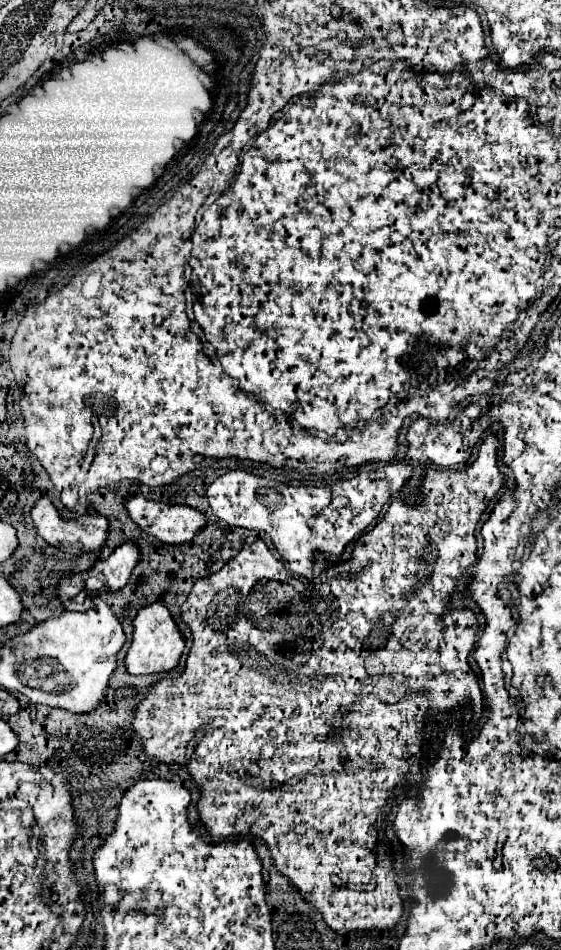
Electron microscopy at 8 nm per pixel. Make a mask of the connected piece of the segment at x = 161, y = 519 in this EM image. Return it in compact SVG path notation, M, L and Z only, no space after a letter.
M141 494L129 496L125 502L129 516L147 534L165 544L187 544L205 528L205 514L191 506L171 506L145 500Z

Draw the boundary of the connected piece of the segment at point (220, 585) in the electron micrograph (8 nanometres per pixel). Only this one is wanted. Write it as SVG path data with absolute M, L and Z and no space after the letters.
M489 434L489 436L485 436L485 440L483 440L481 446L483 446L483 448L481 448L481 452L479 452L479 458L477 458L467 470L457 472L457 470L451 470L451 468L429 468L429 470L425 472L425 480L423 480L423 496L425 496L425 498L423 498L421 504L409 506L409 504L405 504L403 500L395 500L395 502L389 506L385 518L383 518L373 530L369 530L365 536L359 538L357 546L353 548L353 560L331 566L325 574L321 574L321 576L315 578L313 582L307 580L307 578L303 578L303 576L297 576L297 574L293 574L293 572L287 572L287 568L283 566L283 562L271 554L271 550L267 548L267 544L265 544L263 540L257 540L257 542L253 542L251 546L245 544L245 546L241 548L241 552L239 552L233 560L229 560L217 574L213 574L213 576L209 576L209 578L203 578L203 580L197 580L195 586L193 586L193 590L191 590L191 594L189 594L189 598L187 598L185 604L181 606L181 618L189 624L189 628L191 628L191 632L193 632L197 644L195 644L195 648L191 648L189 658L187 658L187 668L185 668L185 672L179 676L179 680L187 682L187 692L191 692L191 690L193 690L193 684L191 684L189 676L207 676L207 670L213 666L211 656L213 656L213 652L215 652L215 694L217 694L217 698L219 698L219 696L225 698L225 700L223 700L223 702L225 702L225 726L219 728L219 730L215 730L215 732L211 732L211 734L207 734L207 736L203 738L203 742L201 742L199 746L196 746L195 751L191 755L191 759L183 762L183 764L189 768L189 774L191 774L191 776L199 782L199 786L201 786L201 800L199 800L199 804L197 804L197 812L199 812L201 820L205 822L209 836L211 836L215 842L217 842L217 840L225 840L225 838L239 838L239 836L241 836L241 838L243 838L243 836L261 838L268 846L271 856L273 856L273 862L275 862L275 866L277 866L277 870L279 870L281 874L285 874L285 876L299 888L301 896L303 896L309 904L313 904L313 906L323 914L323 920L325 920L325 922L329 924L329 928L335 930L337 934L347 934L347 932L353 932L353 930L367 930L367 928L377 928L377 930L391 928L391 926L395 926L395 924L399 922L399 918L401 918L401 914L403 914L403 900L399 898L399 888L397 888L397 884L395 884L397 874L395 874L395 870L393 870L393 862L391 862L391 860L385 860L385 862L377 862L377 860L375 860L375 852L377 852L378 849L377 814L381 814L383 806L385 806L387 800L391 798L391 794L393 794L393 784L399 782L399 780L403 778L403 772L401 772L401 770L395 770L395 772L393 772L393 764L419 764L419 750L421 750L421 740L425 738L425 724L427 724L427 716L429 716L429 714L435 714L435 720L441 720L441 714L449 712L453 706L463 704L463 702L471 702L473 708L475 708L471 726L475 726L477 720L479 720L479 716L481 716L481 710L483 710L483 706L481 706L481 688L479 688L477 676L473 674L473 670L471 670L471 666L469 666L469 662L467 662L467 658L469 658L469 654L471 654L471 650L475 648L475 642L477 642L477 618L475 618L475 614L473 614L471 610L461 608L461 606L455 606L455 604L453 604L453 596L451 596L451 594L455 594L457 578L461 578L463 572L469 570L469 566L478 561L475 528L477 528L477 524L479 524L481 514L487 510L489 500L501 490L503 480L505 480L503 474L501 474L499 468L497 468L497 446L499 446L497 438L495 438L493 434Z

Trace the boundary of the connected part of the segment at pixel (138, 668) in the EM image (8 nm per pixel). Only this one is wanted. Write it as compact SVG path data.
M155 602L139 610L133 626L135 626L133 644L125 658L125 666L129 674L161 674L161 672L169 672L177 668L179 658L185 648L185 638L163 602Z

